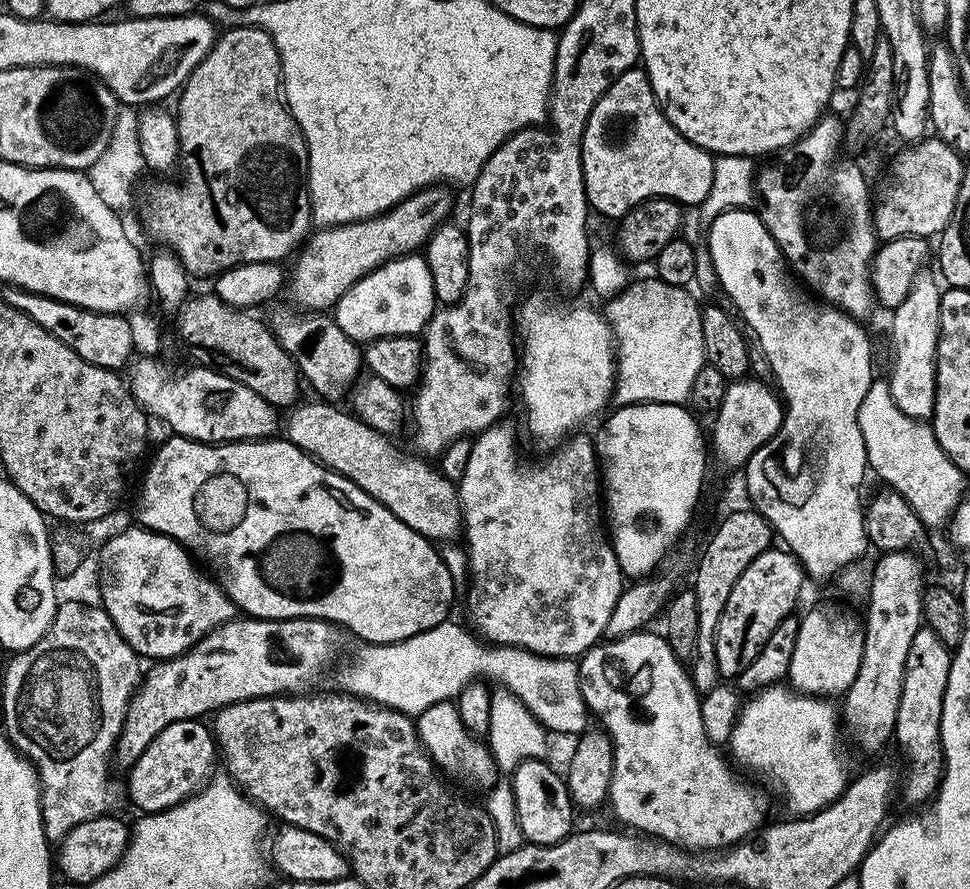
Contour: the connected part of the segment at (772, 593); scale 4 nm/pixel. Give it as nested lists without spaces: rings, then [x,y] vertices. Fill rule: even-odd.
[[[769,546],[750,562],[750,566],[746,566],[746,570],[742,570],[738,582],[734,582],[734,590],[730,590],[730,598],[726,598],[726,606],[716,627],[714,654],[721,677],[735,678],[754,662],[774,626],[778,626],[782,618],[793,615],[795,608],[792,607],[804,588],[804,580],[804,567],[791,552],[780,546]]]

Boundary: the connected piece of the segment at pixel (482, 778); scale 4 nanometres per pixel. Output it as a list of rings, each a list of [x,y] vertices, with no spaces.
[[[443,700],[422,710],[415,717],[414,723],[420,745],[428,753],[433,765],[449,781],[457,780],[468,788],[483,788],[483,790],[488,790],[497,783],[498,769],[488,744],[472,737],[466,726],[462,726],[462,718],[458,718],[458,710],[452,700]]]

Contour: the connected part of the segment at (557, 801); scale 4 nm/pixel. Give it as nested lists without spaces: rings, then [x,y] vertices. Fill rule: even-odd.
[[[542,759],[522,761],[510,773],[514,806],[517,812],[517,822],[521,828],[523,839],[530,844],[557,844],[573,831],[572,812],[574,805],[572,795],[563,775],[554,773],[547,762]]]

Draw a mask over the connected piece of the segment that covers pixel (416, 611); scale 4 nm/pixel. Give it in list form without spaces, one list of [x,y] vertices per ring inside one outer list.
[[[169,435],[169,440],[147,461],[148,469],[144,472],[144,481],[140,484],[140,501],[136,504],[136,516],[139,527],[149,532],[161,532],[172,536],[179,544],[187,548],[197,561],[209,564],[211,575],[221,590],[235,602],[237,609],[245,617],[257,620],[289,620],[290,618],[308,618],[309,620],[327,620],[341,629],[349,628],[364,644],[393,644],[414,634],[422,634],[434,626],[449,619],[448,611],[452,608],[452,599],[458,595],[458,589],[451,581],[450,573],[440,560],[440,553],[433,541],[422,534],[410,530],[386,506],[379,504],[366,490],[362,490],[345,476],[319,464],[308,453],[294,446],[287,438],[269,438],[234,444],[200,444],[197,440],[187,440],[184,436]]]

